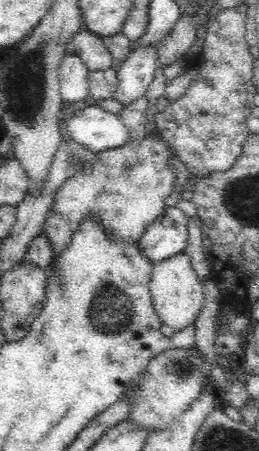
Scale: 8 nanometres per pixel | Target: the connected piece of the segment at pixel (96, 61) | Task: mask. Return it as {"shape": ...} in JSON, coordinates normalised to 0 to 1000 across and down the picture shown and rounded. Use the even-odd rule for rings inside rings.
{"shape":[[[320,64],[278,86],[270,111],[297,122],[351,160],[432,151],[440,140],[421,109],[398,100],[390,82]]]}

